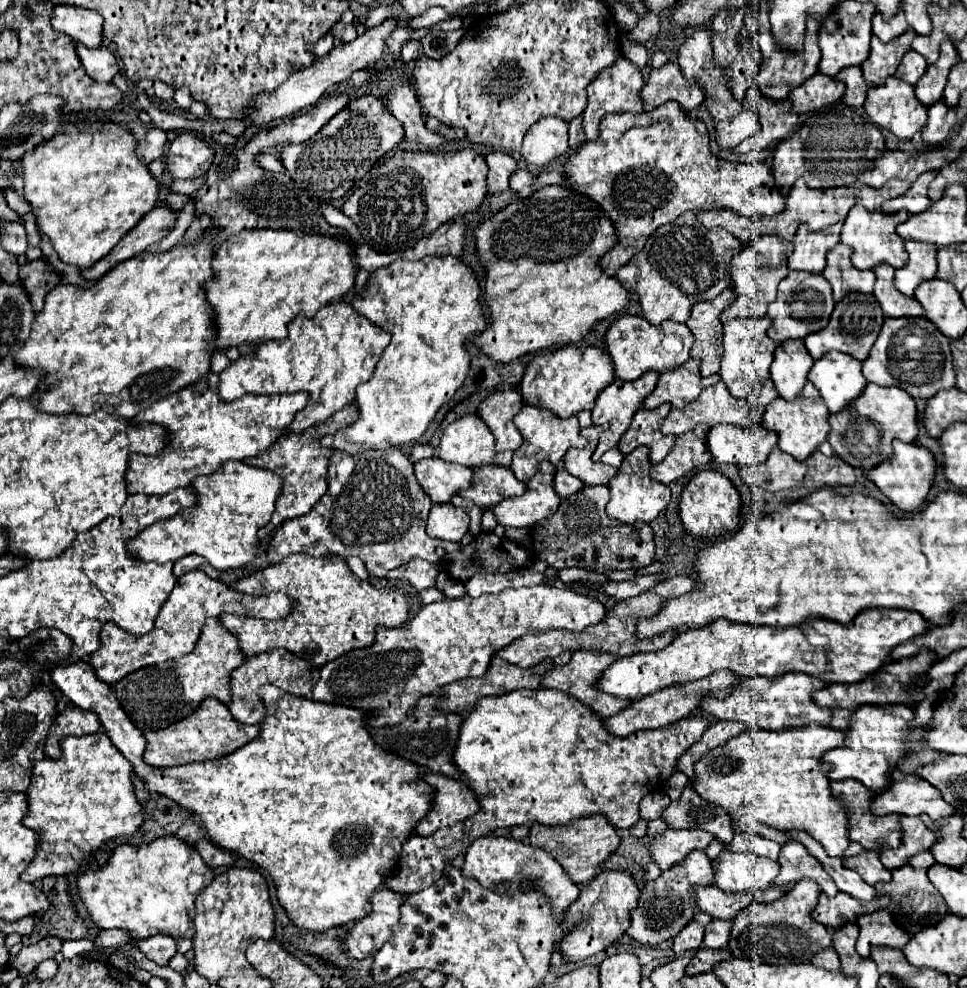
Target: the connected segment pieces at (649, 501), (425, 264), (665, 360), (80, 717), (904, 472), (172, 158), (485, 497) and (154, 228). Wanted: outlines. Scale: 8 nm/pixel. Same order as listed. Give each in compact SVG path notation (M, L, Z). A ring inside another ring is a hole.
M639 446L623 458L623 464L617 470L617 476L611 478L611 482L607 484L607 488L611 492L611 498L607 502L609 518L615 518L623 524L633 524L637 520L653 522L659 516L659 512L669 504L671 492L665 484L659 484L659 482L651 480L649 472L651 472L651 462L649 462L647 446Z
M425 256L421 260L397 260L385 268L371 272L367 288L363 294L355 294L351 298L351 306L365 316L375 326L383 328L391 334L389 346L383 350L377 368L365 384L357 386L357 420L341 428L333 434L333 442L329 436L321 438L321 446L357 454L361 450L385 450L391 446L401 446L407 442L417 442L431 420L435 418L437 410L449 402L449 398L461 388L467 372L469 372L469 354L465 350L465 340L481 330L485 330L485 318L479 304L479 282L475 280L469 266L465 266L459 258L445 256Z
M621 316L615 320L609 330L605 332L605 348L613 362L615 378L623 382L633 382L641 374L655 370L657 374L673 370L689 360L689 350L693 346L693 334L685 324L675 324L671 320L663 322L661 326L653 326L641 316ZM663 334L663 340L661 340Z
M75 706L63 708L55 722L49 728L49 734L45 738L45 756L59 758L59 740L65 736L83 736L83 732L97 732L99 730L99 718L89 712Z
M893 442L893 456L889 460L885 460L883 464L875 466L873 470L869 472L863 472L867 480L871 480L887 498L893 506L897 506L901 512L915 512L929 488L931 488L931 482L933 482L933 476L935 476L935 470L937 470L937 464L935 464L935 458L933 454L923 448L923 446L917 446L917 444L903 444L903 442Z
M181 132L169 146L167 172L171 178L199 178L207 174L213 162L213 148L207 140L197 138L193 132Z
M477 466L473 468L471 486L459 490L459 496L471 500L473 504L487 508L495 506L505 498L519 496L527 490L525 482L517 480L511 468L505 466Z
M167 204L155 206L151 212L147 212L141 218L135 230L129 230L127 236L123 236L123 242L119 242L119 246L115 246L111 254L101 258L95 266L81 270L81 276L85 280L99 280L103 274L107 274L111 268L115 268L125 258L135 258L143 254L149 244L161 242L171 232L175 220L177 220L177 214L171 212Z

